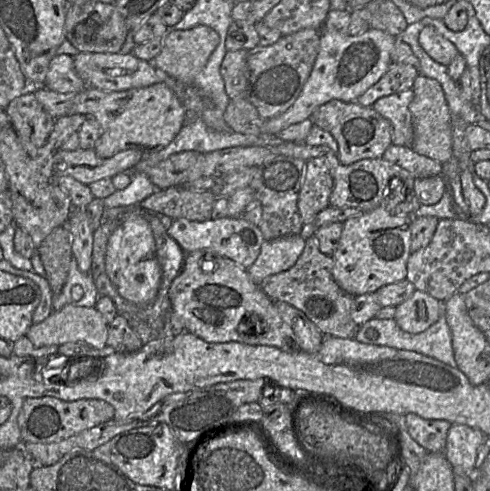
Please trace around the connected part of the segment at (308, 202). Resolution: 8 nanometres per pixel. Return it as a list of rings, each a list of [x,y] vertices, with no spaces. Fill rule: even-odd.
[[[316,157],[306,161],[305,179],[298,196],[298,211],[304,225],[311,223],[320,211],[330,206],[329,199],[333,185],[333,177],[325,157]]]

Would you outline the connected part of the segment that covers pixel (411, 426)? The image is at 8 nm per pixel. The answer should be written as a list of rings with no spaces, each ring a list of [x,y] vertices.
[[[414,413],[406,414],[405,420],[412,439],[428,453],[444,453],[450,422],[424,419]]]

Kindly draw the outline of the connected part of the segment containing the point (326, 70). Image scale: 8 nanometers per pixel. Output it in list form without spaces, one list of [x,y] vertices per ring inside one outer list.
[[[325,28],[319,31],[319,52],[299,97],[283,114],[264,120],[264,132],[277,135],[290,125],[310,119],[319,106],[330,100],[356,102],[359,96],[379,81],[391,64],[390,56],[396,37],[386,32],[372,28],[358,35],[342,34]]]

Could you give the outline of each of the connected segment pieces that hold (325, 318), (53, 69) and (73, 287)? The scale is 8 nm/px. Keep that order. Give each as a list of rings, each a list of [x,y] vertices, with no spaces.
[[[315,237],[306,239],[303,252],[297,262],[290,269],[264,278],[259,286],[273,301],[285,302],[303,312],[306,317],[315,324],[324,336],[337,338],[354,338],[359,326],[351,317],[354,296],[344,291],[333,279],[333,256],[323,254]]]
[[[58,54],[52,59],[43,88],[59,93],[78,94],[87,87],[75,71],[73,56]]]
[[[72,257],[65,284],[58,296],[54,295],[53,310],[58,311],[67,305],[95,307],[99,296],[93,277],[82,272]]]

